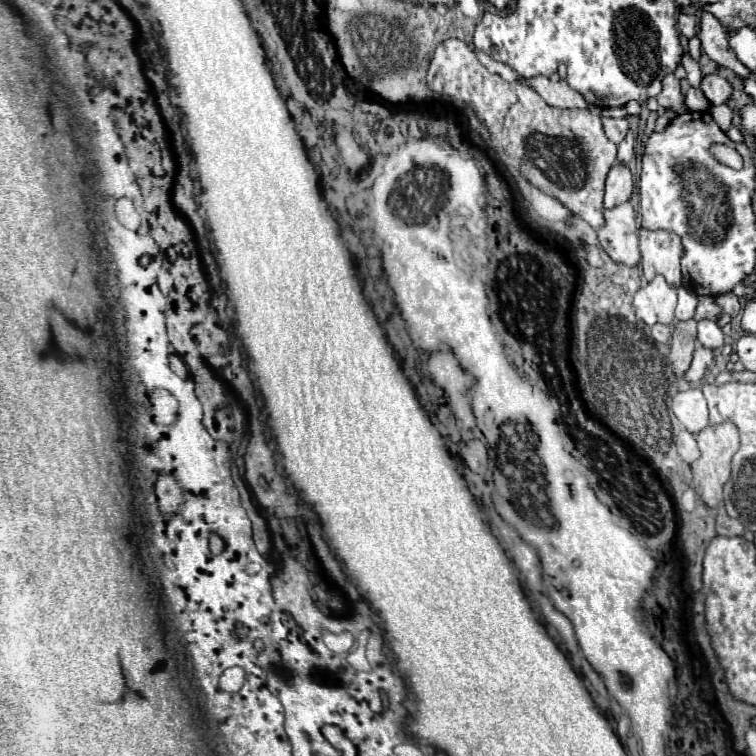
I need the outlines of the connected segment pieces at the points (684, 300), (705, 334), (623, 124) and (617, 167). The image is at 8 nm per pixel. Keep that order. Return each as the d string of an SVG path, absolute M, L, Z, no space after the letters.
M685 287L677 289L677 309L675 309L675 317L679 321L687 321L693 317L697 307L697 295Z
M699 321L697 323L697 339L707 349L719 349L725 343L725 335L715 321Z
M603 117L603 129L607 133L607 137L613 143L621 143L629 131L627 119L611 119L611 117Z
M615 163L607 175L607 181L605 181L605 199L603 199L605 209L617 207L617 205L629 201L631 193L633 193L631 171L625 165Z

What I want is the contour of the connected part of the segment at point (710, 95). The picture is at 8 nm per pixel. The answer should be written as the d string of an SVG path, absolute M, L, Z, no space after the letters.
M705 75L701 81L701 91L713 105L723 105L731 97L731 85L719 75Z

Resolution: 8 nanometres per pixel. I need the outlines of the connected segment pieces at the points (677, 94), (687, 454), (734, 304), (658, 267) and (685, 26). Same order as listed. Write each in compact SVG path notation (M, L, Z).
M673 73L665 75L661 81L661 93L657 95L657 103L661 107L669 107L675 113L685 113L685 105L683 105L683 95L679 89L679 79L675 79Z
M683 429L681 433L677 433L677 435L675 435L675 445L677 445L677 451L679 451L679 455L681 455L681 459L683 459L685 463L693 463L693 461L697 459L699 447L697 447L695 437L693 437L689 431Z
M721 293L721 295L715 295L715 297L713 297L713 301L715 301L719 307L723 307L723 311L725 311L725 313L729 313L731 317L733 317L733 315L737 315L737 313L741 311L739 297L737 297L737 295L733 295L733 293Z
M639 229L639 251L645 279L663 275L669 285L681 285L681 239L669 231Z
M679 13L677 17L677 25L679 25L679 31L683 37L693 37L695 35L695 25L697 25L697 19L693 15L687 15L687 13Z

